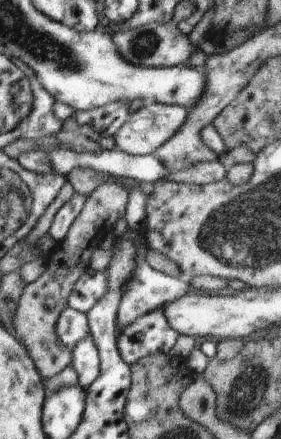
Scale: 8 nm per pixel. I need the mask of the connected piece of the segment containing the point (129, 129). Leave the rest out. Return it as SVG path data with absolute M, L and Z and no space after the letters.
M144 104L114 136L116 148L132 155L153 155L182 130L189 112L179 105Z

